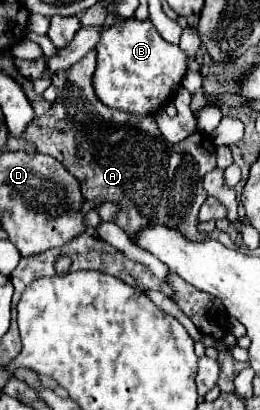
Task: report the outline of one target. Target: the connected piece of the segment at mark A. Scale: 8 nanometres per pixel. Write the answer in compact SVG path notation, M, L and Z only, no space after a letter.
M95 51L87 53L79 63L75 63L75 67L71 67L71 69L67 69L67 71L57 71L57 73L51 77L53 85L57 85L57 101L53 103L53 107L51 107L45 115L41 115L39 119L33 119L33 121L29 123L29 127L27 127L27 131L25 131L25 137L37 147L39 153L47 153L47 155L55 157L59 163L63 163L63 167L81 183L83 199L87 199L87 201L101 199L101 201L111 201L111 203L115 203L115 205L119 207L119 213L117 213L117 217L115 217L113 221L115 221L125 233L135 235L139 229L151 225L151 223L163 223L163 225L167 225L167 227L175 227L175 229L183 231L189 239L201 239L201 241L203 241L203 239L209 237L220 241L226 247L239 249L239 246L230 239L227 233L217 228L209 235L199 233L199 229L197 229L197 225L199 225L197 213L199 213L199 207L201 207L201 205L205 203L205 199L207 199L207 191L203 189L203 177L205 177L205 173L209 173L209 171L215 169L215 145L213 145L213 143L207 143L207 137L201 135L201 133L197 133L197 131L195 131L193 135L189 135L187 139L179 141L179 143L169 143L169 141L163 137L163 133L159 131L159 127L157 127L157 123L155 123L155 119L153 119L151 115L131 115L131 113L127 113L127 111L117 111L117 109L111 109L111 107L103 105L103 103L99 101L99 97L95 95L95 89L93 89L93 83L91 83L93 73L95 73Z

